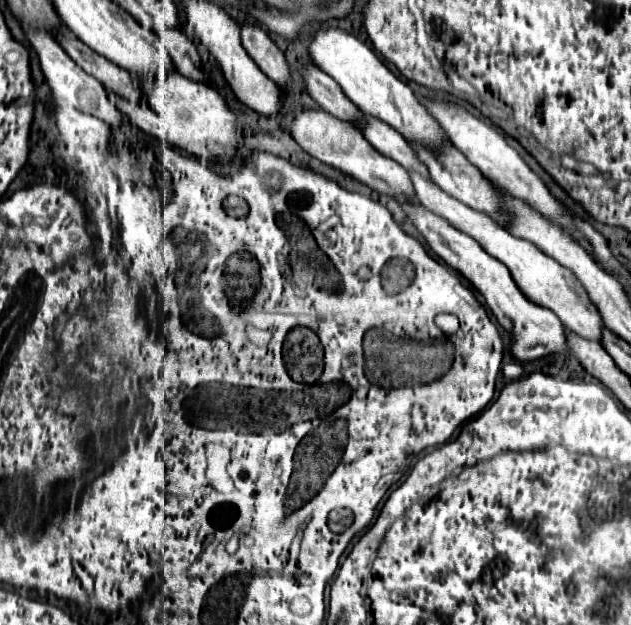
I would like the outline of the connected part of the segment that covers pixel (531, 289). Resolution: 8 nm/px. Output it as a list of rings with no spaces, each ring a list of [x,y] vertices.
[[[409,172],[413,186],[415,186],[415,194],[417,200],[427,206],[431,212],[435,212],[437,216],[443,216],[443,220],[447,220],[453,228],[459,228],[459,232],[473,236],[473,240],[479,242],[479,246],[483,246],[483,250],[487,254],[491,254],[493,258],[497,258],[499,262],[503,262],[515,284],[519,284],[519,290],[533,302],[539,304],[543,308],[553,310],[559,320],[563,322],[563,326],[571,332],[575,332],[581,338],[587,340],[595,340],[601,344],[601,334],[603,334],[603,320],[599,316],[599,310],[595,308],[595,304],[591,302],[591,298],[587,296],[587,290],[583,288],[583,284],[579,284],[577,276],[563,268],[559,262],[551,260],[551,256],[543,254],[535,244],[527,242],[527,240],[519,240],[515,236],[511,236],[511,232],[499,228],[487,214],[477,212],[469,206],[465,206],[463,202],[451,198],[447,192],[443,192],[435,182],[423,180],[417,172]]]

